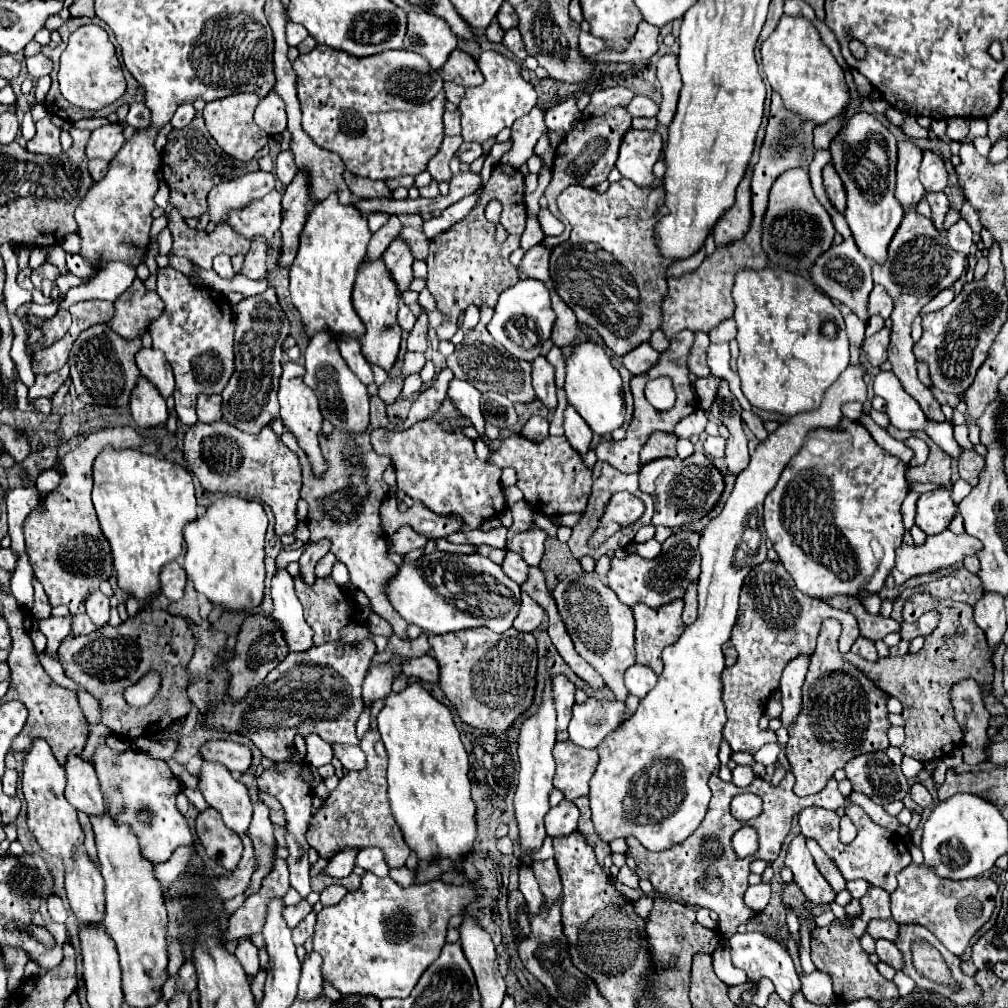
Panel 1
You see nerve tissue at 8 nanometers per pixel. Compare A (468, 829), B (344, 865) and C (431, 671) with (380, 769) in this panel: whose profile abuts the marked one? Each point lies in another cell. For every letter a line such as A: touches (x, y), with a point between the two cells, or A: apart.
A: touches (391, 809)
B: touches (342, 849)
C: apart

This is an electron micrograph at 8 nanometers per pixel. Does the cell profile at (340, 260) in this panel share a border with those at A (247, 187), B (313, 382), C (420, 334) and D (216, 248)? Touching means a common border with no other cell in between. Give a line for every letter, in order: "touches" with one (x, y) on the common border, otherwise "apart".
A: apart
B: touches (340, 353)
C: apart
D: apart

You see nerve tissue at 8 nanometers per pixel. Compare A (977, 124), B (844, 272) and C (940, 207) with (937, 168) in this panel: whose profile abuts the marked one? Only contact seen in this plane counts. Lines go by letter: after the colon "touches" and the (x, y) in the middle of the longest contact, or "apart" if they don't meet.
A: apart
B: apart
C: touches (934, 191)

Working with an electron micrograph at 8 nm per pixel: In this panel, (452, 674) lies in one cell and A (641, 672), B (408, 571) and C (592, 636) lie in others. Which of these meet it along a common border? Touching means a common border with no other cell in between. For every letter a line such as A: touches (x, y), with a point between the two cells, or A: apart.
A: apart
B: touches (471, 628)
C: apart

